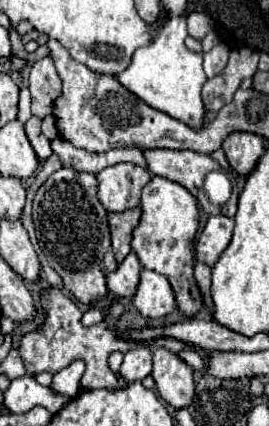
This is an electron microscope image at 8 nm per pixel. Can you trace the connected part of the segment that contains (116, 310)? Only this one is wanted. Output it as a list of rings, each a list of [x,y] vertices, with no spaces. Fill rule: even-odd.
[[[49,288],[41,296],[41,302],[43,302],[43,306],[47,310],[47,318],[45,318],[41,330],[25,334],[23,340],[21,340],[21,346],[19,346],[19,352],[21,352],[21,358],[25,362],[27,374],[39,374],[39,372],[51,372],[51,374],[55,374],[55,372],[67,368],[71,362],[83,360],[87,364],[85,378],[83,378],[85,380],[83,388],[89,388],[89,390],[91,388],[119,390],[119,380],[117,380],[117,376],[107,366],[109,354],[113,350],[127,352],[131,348],[145,346],[145,344],[137,344],[137,342],[125,340],[117,332],[111,330],[111,324],[119,318],[123,306],[119,302],[113,302],[111,308],[109,308],[109,318],[105,322],[101,322],[99,326],[85,328],[85,326],[81,326],[81,308],[71,298],[67,298],[61,290]]]

